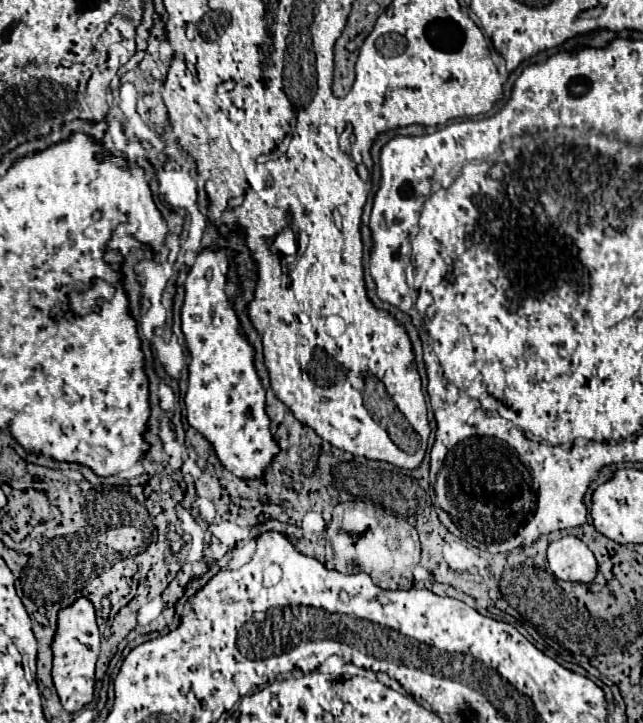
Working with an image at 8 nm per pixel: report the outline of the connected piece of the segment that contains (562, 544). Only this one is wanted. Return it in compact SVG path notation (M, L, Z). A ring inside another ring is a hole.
M575 535L549 543L547 561L557 579L587 583L595 577L597 561L589 547Z

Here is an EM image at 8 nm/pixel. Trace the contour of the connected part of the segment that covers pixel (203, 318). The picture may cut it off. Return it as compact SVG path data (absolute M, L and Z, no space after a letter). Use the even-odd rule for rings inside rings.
M205 247L185 281L181 329L191 353L185 405L189 425L211 441L219 461L233 475L239 479L263 479L281 449L271 433L271 417L265 411L265 387L255 369L255 349L241 329L231 297L225 293L235 255L237 251L227 247Z

